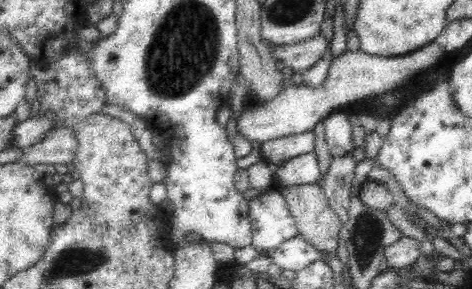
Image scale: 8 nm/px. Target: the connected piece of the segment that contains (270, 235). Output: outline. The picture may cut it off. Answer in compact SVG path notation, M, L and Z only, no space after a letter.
M272 187L252 197L248 212L252 244L259 253L275 250L283 242L299 235L298 222L288 208L285 196L277 188Z

